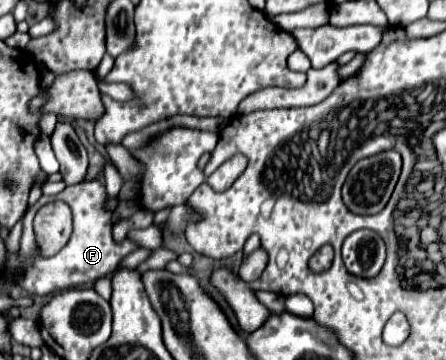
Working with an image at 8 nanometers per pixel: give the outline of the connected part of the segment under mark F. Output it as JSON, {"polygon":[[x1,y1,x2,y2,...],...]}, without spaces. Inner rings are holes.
{"polygon":[[90,180,90,182,82,182,82,186,66,186,66,190,62,190,62,192,60,192,60,194,56,194,54,198,52,198,52,196,40,196,40,200,38,200,38,202,36,202,36,204,34,204,34,206,32,206,32,208,30,208,28,212,26,212,26,216,24,216,24,232,22,232,22,240,20,240,20,264,22,264,22,274,20,274,20,278,18,278,18,282,16,282,16,284,18,284,18,286,20,286,22,290,26,290,26,294,28,294,28,296,32,296,32,298,34,298,34,296,46,296,46,294,56,294,56,292,62,292,62,290,70,290,70,288,78,288,78,286,84,286,84,284,88,284,88,282,92,282,92,280,96,280,96,278,100,278,100,276,110,276,110,274,114,272,114,268,118,268,118,264,120,264,120,262,122,262,122,260,124,260,124,258,126,258,126,256,128,256,130,252,134,252,134,250,138,250,138,248,140,248,140,246,138,246,138,244,136,244,134,240,130,240,130,238,124,238,122,242,114,242,114,236,112,236,112,212,110,212,110,210,106,210,106,202,108,202,108,194,106,194,106,186,104,186,102,182,98,182,98,180],[54,198,56,198,56,200,64,200,64,202,66,202,66,204,68,204,68,206,72,208,72,216,74,216,74,232,72,232,72,236,70,236,70,240,68,240,68,244,66,244,66,246,64,246,64,248,62,248,62,250,60,250,60,252,58,252,56,256,50,256,50,258,44,258,44,256,38,256,38,244,36,244,36,236,34,236,34,228,32,228,32,220,34,220,34,214,36,214,36,212,38,212,38,210,40,210,40,208,44,206,44,204,48,204,48,202,52,202]]}

